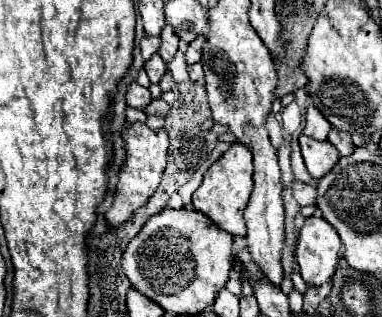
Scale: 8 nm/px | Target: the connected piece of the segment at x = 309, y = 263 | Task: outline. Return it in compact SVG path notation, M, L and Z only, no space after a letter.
M317 215L305 219L305 225L297 235L295 257L307 285L323 285L331 281L341 257L341 245L339 235L327 221Z

